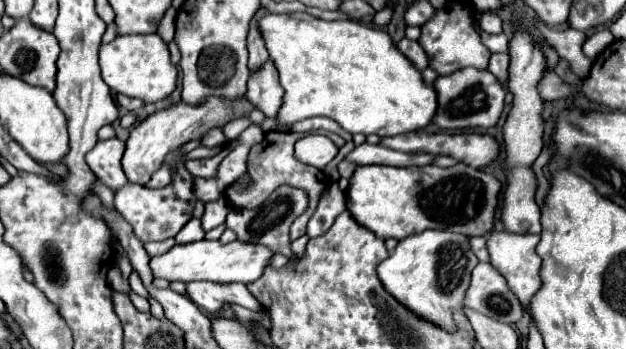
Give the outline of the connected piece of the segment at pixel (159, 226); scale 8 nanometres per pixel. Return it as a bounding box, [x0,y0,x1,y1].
[116,152,194,242]

